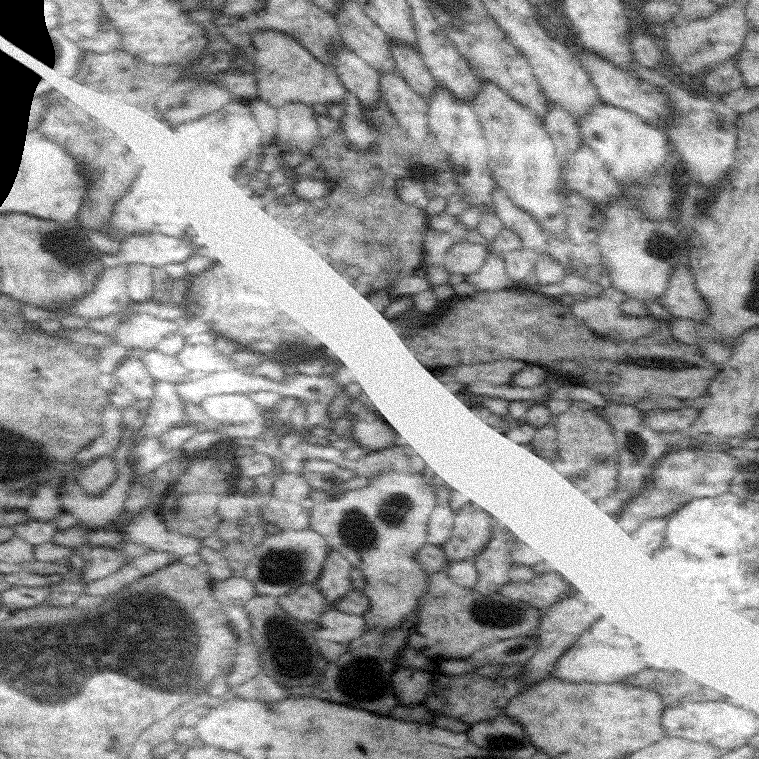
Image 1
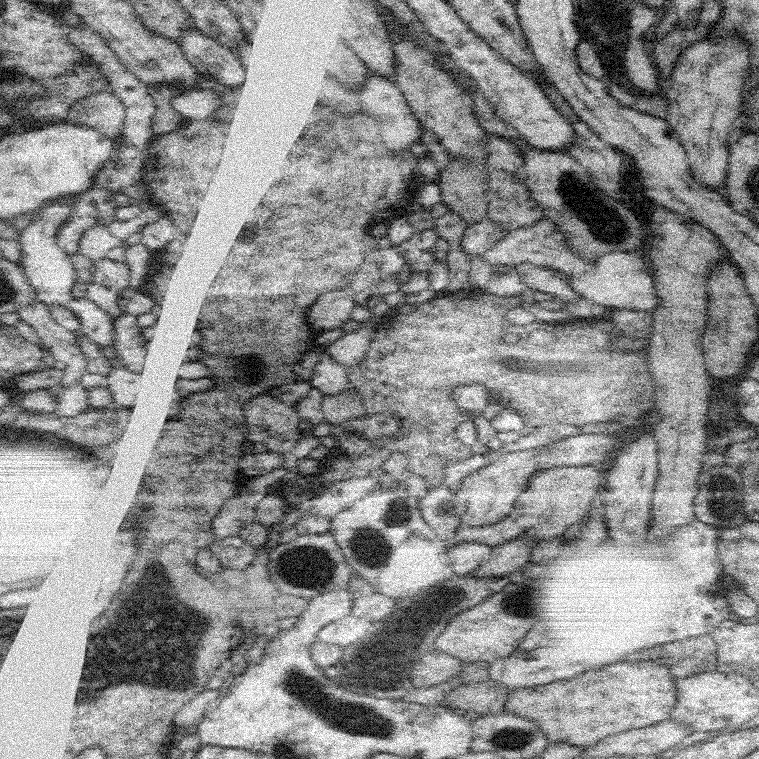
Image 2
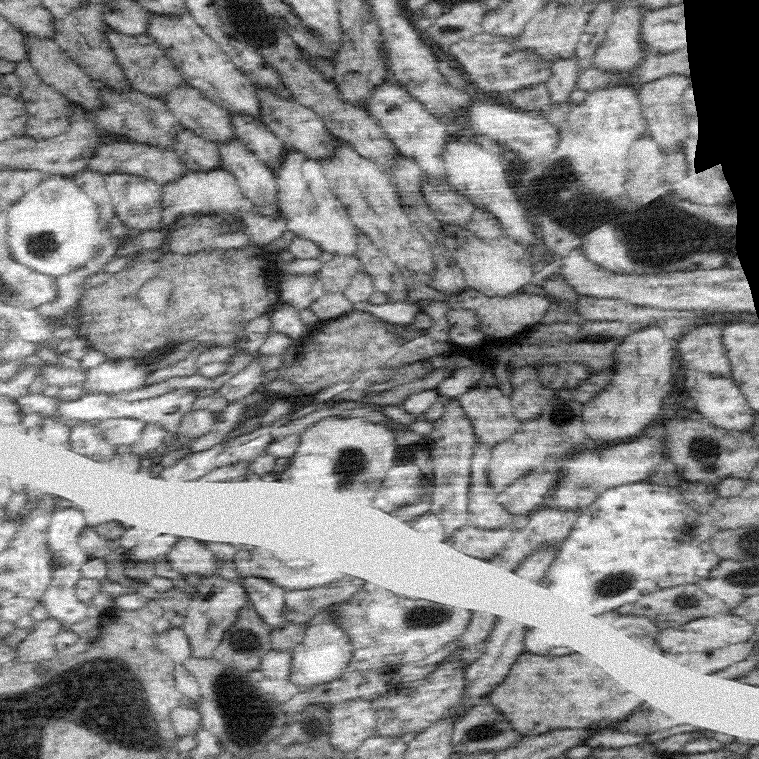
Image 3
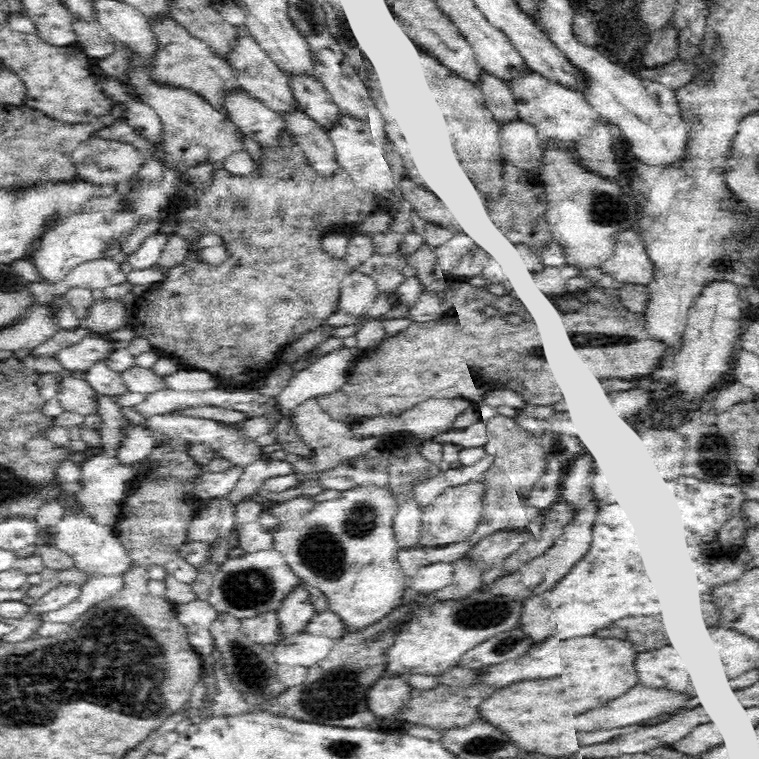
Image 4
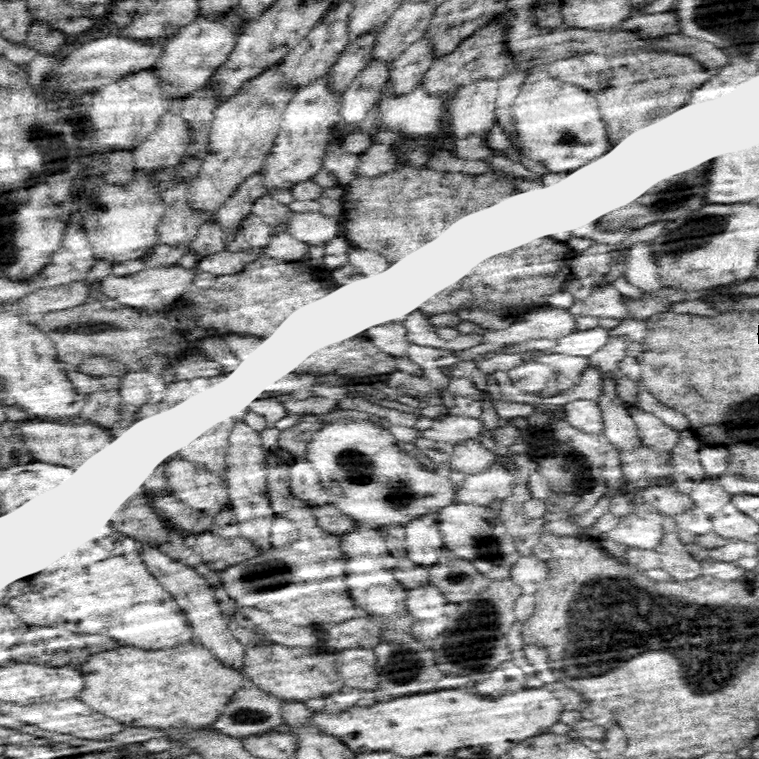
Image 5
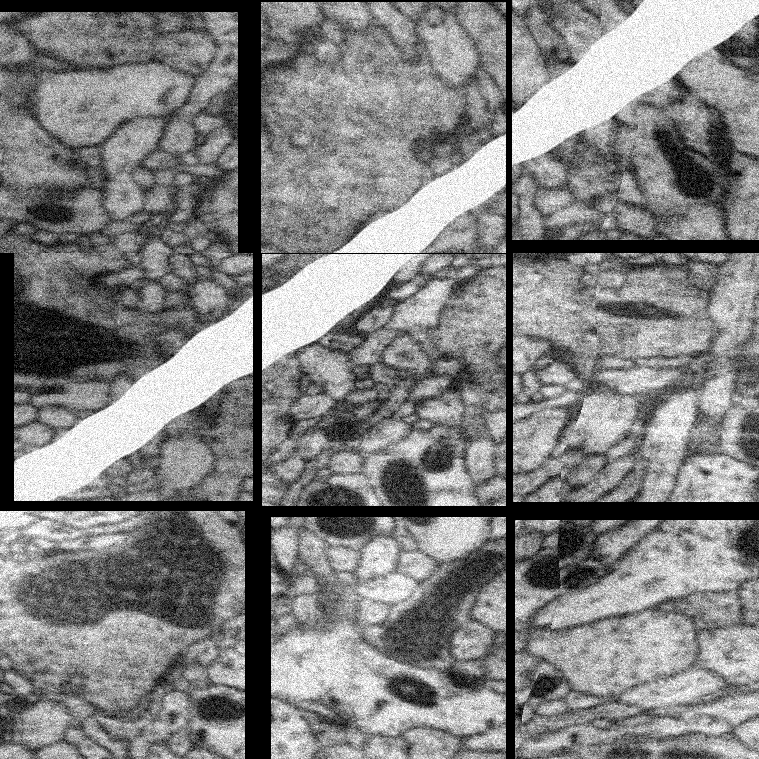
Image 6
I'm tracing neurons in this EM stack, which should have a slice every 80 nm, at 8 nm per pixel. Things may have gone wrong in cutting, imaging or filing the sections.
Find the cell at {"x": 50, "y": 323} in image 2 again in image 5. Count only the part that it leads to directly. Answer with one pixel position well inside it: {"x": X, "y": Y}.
{"x": 605, "y": 362}

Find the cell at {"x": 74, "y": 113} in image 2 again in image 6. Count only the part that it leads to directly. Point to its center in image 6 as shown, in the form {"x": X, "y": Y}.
{"x": 192, "y": 52}

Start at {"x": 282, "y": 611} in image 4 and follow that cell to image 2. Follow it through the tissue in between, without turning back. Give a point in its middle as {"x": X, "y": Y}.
{"x": 283, "y": 704}

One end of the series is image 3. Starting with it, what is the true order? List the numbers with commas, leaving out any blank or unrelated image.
3, 5, 1, 4, 6, 2

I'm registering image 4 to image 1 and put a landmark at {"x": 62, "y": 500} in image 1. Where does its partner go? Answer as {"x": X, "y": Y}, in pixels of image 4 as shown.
{"x": 28, "y": 523}

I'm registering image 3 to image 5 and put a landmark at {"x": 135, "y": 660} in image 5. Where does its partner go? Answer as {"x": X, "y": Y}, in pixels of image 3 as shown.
{"x": 580, "y": 665}

